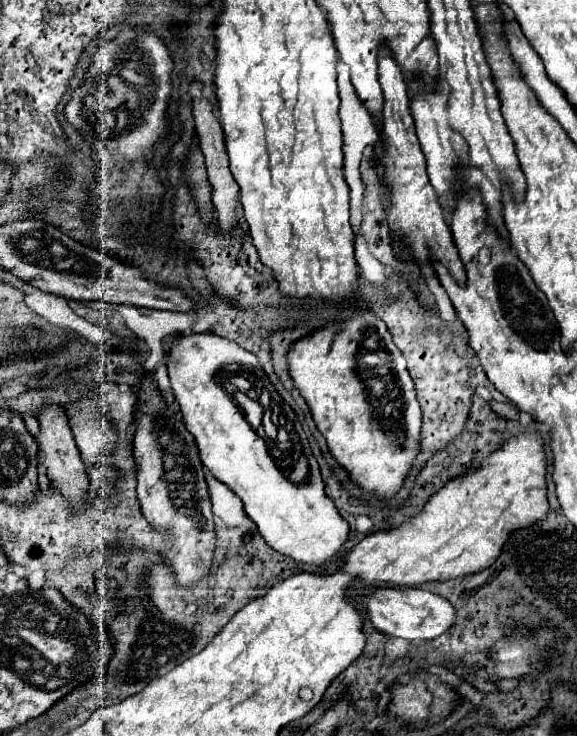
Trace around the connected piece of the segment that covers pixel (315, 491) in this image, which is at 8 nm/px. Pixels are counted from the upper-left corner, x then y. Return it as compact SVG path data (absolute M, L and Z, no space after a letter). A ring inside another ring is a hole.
M212 333L182 335L176 341L168 341L168 343L170 343L170 357L174 361L168 365L170 383L174 389L176 401L180 403L182 419L198 443L202 463L242 499L244 511L256 523L260 535L266 539L270 547L274 547L282 555L292 557L298 563L326 567L326 561L334 559L336 553L342 549L342 545L348 541L350 527L324 493L324 483L322 483L318 465L310 457L312 453L308 447L306 433L296 413L292 411L292 407L284 403L284 399L276 393L266 373L262 371L258 359L250 351L242 349L238 343ZM234 399L252 399L258 407L252 407L250 411L250 409L244 409ZM300 459L306 459L310 469L302 485L290 481L290 473Z

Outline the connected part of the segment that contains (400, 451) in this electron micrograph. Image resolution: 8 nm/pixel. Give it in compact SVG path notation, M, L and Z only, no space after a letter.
M356 309L342 323L332 323L294 341L286 359L292 383L308 403L316 427L328 441L334 459L364 491L374 493L380 499L392 499L402 489L414 459L422 451L422 411L412 377L406 369L406 359L392 343L386 323L370 309Z

